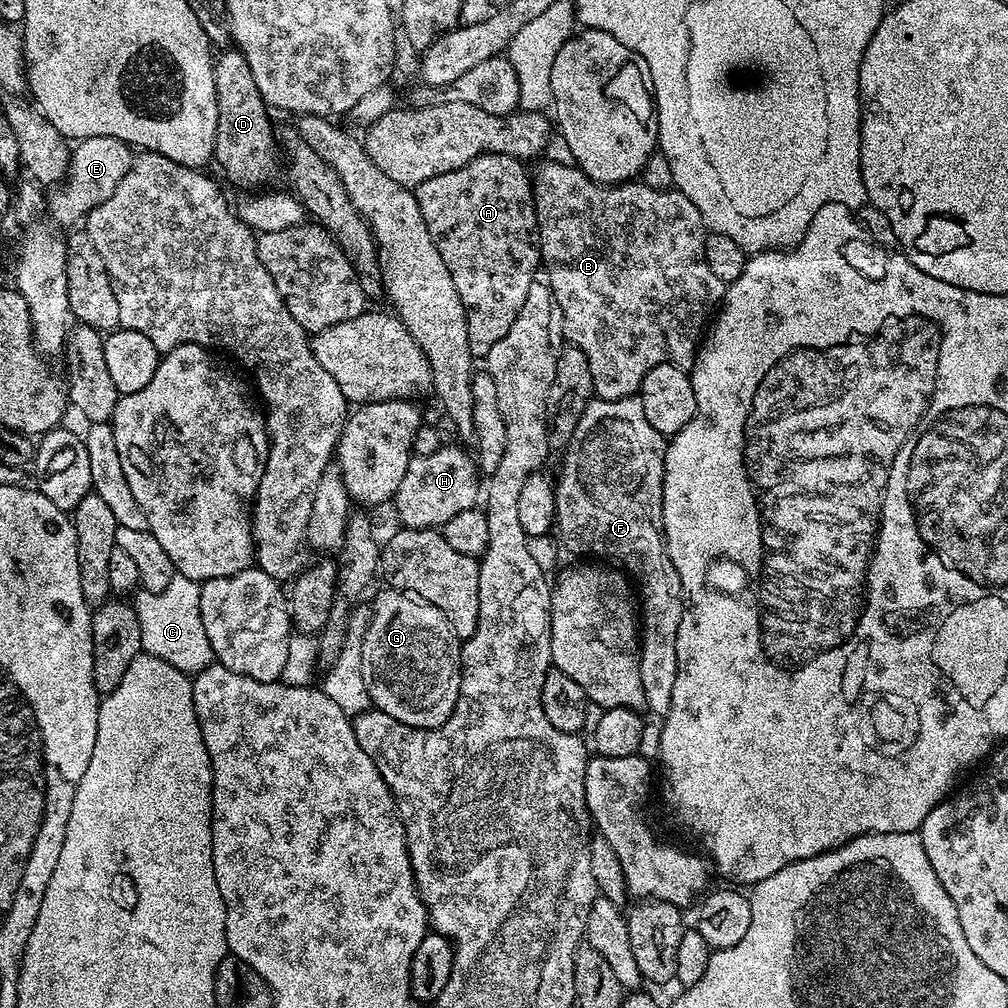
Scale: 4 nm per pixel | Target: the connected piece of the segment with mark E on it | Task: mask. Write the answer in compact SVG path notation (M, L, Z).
M91 136L79 141L71 149L64 179L47 193L46 212L52 215L51 223L56 226L72 224L79 216L81 219L89 210L106 202L106 198L114 194L118 182L128 176L133 159L133 149L118 138Z

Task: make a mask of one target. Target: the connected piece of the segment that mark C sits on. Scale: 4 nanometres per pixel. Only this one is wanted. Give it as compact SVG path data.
M177 573L162 594L151 594L139 589L132 600L133 608L139 616L139 628L142 630L142 650L189 674L208 668L215 659L214 650L202 625L200 587L197 581Z

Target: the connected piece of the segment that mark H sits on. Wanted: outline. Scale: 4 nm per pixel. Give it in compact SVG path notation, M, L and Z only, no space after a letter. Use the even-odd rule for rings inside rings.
M441 446L432 454L413 455L406 466L406 475L402 477L402 486L398 486L394 497L399 523L403 527L435 529L454 518L454 514L477 507L476 499L482 496L482 476L477 461L471 451L455 447Z

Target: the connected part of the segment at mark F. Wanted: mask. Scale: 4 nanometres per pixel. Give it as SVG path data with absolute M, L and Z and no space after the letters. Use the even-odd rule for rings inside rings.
M593 398L588 401L567 448L563 449L564 465L560 468L560 477L555 477L554 480L554 528L557 533L560 531L560 540L564 543L565 550L576 556L588 556L584 558L605 556L608 560L617 560L621 564L617 565L638 585L638 592L642 597L642 635L638 640L642 690L647 711L652 711L657 718L667 716L670 710L670 698L674 694L676 677L676 635L686 603L680 575L668 556L668 545L664 542L665 447L666 438L658 434L658 430L654 430L650 422L646 422L646 414L639 398Z

